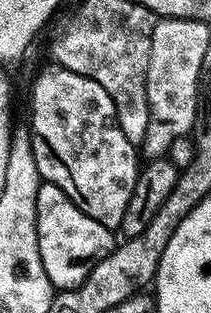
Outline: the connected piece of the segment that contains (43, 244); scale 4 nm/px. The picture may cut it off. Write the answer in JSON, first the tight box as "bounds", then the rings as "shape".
{"bounds":[37,183,115,290],"shape":[[[42,183],[39,190],[37,233],[39,258],[43,258],[43,270],[47,270],[47,278],[57,290],[74,289],[81,285],[91,274],[91,270],[95,269],[96,264],[103,262],[103,258],[107,258],[107,254],[111,254],[115,247],[114,229],[95,222],[95,218],[87,218],[87,214],[83,214],[83,210],[79,210],[79,206],[75,206],[75,202],[71,202],[71,198],[67,198],[67,194],[63,194],[63,190],[59,190],[59,186],[54,184]]]}

